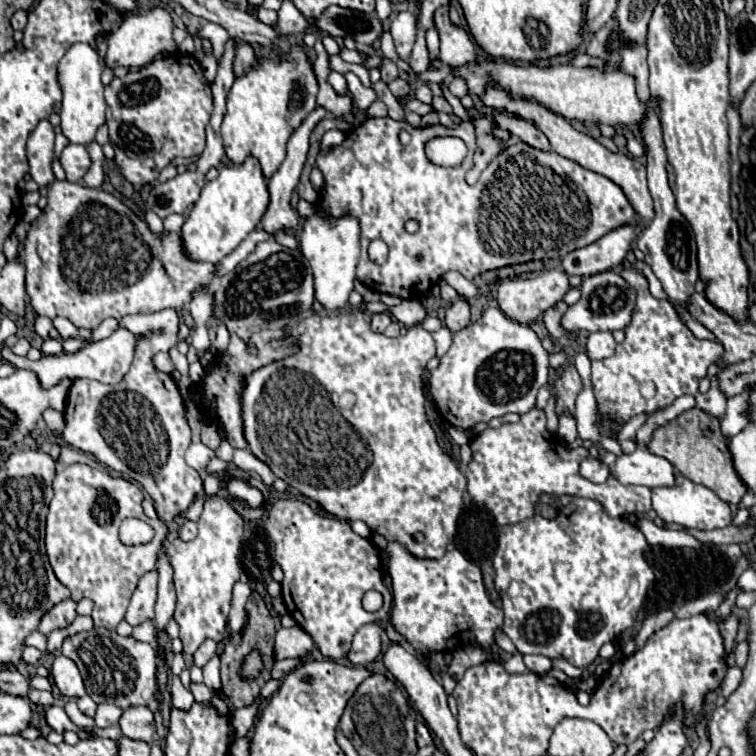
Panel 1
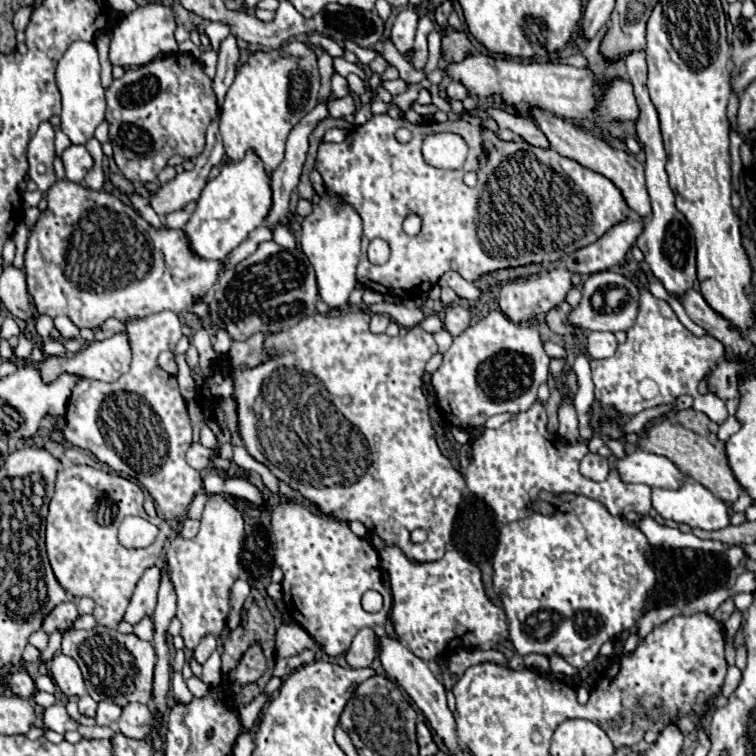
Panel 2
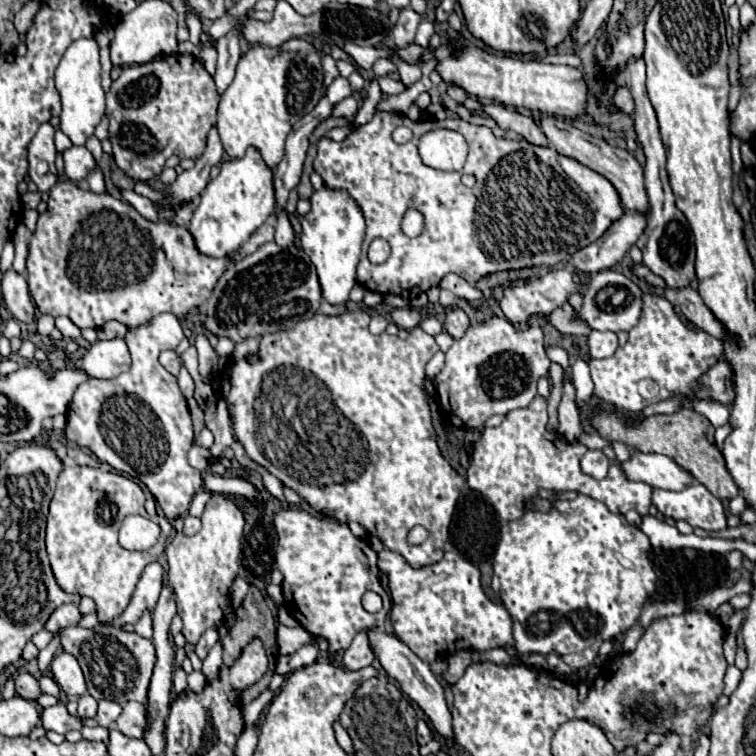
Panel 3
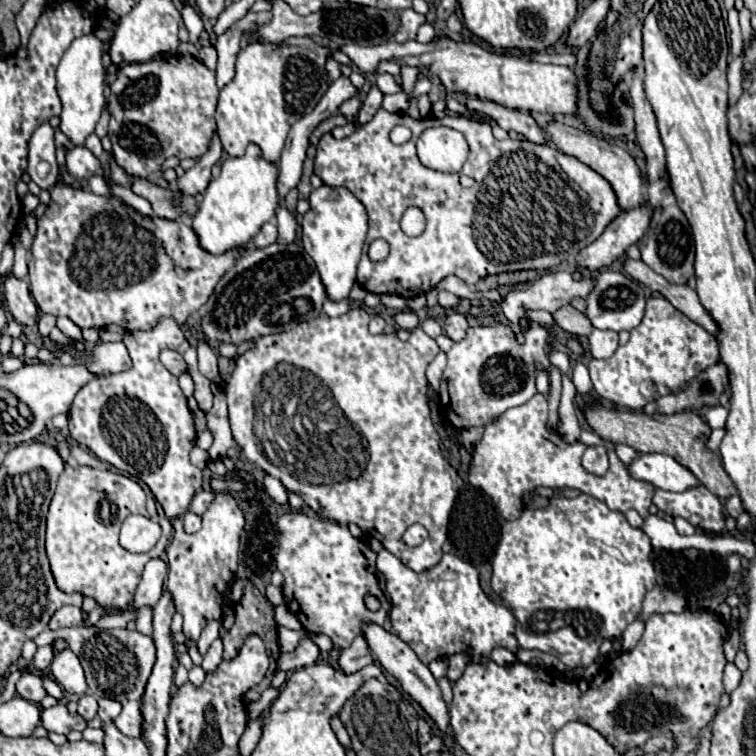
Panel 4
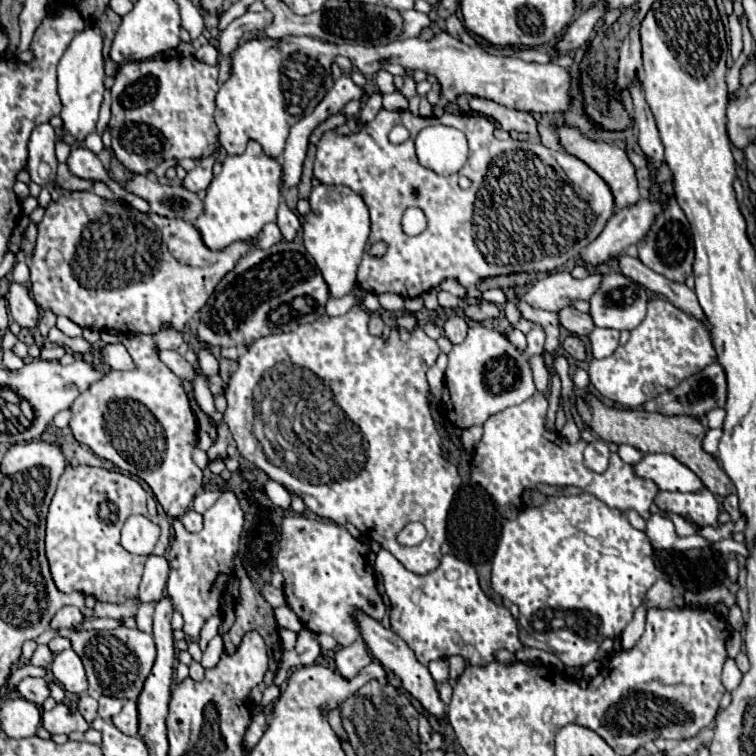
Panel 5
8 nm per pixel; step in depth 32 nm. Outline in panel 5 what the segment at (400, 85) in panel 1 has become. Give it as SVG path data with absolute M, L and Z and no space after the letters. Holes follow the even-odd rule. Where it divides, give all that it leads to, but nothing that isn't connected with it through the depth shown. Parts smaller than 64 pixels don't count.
M380 70L380 72L376 74L376 84L378 84L378 88L380 88L382 94L396 92L396 86L394 86L394 80L392 80L392 74L390 74L390 72Z

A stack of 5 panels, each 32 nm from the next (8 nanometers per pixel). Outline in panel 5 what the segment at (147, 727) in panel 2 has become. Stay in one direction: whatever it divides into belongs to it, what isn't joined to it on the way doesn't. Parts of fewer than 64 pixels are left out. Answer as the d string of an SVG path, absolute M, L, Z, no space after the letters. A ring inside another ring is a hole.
M128 700L118 716L112 718L114 726L126 736L138 736L138 704Z

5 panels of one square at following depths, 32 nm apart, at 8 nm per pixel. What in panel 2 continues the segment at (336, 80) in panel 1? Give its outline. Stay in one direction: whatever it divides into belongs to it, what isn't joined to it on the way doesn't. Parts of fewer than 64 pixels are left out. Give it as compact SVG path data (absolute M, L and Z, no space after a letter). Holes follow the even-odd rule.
M334 74L334 76L332 76L332 94L334 94L336 98L342 98L342 96L348 96L348 94L350 94L348 83L344 76L340 76L340 74Z

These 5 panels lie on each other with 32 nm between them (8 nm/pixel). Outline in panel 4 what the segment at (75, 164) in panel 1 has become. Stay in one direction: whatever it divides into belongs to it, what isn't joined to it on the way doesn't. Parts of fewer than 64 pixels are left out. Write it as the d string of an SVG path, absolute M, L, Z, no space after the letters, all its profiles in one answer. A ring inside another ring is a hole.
M74 146L66 150L66 172L76 180L88 180L94 174L102 174L102 168L88 148Z

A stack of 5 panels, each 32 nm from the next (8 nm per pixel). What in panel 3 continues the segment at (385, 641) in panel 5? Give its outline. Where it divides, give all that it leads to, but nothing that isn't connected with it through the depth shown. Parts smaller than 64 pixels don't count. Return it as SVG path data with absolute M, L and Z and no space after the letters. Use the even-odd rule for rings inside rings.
M378 628L370 630L370 636L372 636L372 648L376 652L376 658L380 660L382 668L386 670L388 676L392 676L394 680L398 680L400 688L424 710L424 714L430 718L434 730L446 740L448 746L454 746L456 740L454 740L454 726L452 726L452 714L446 706L446 698L444 698L444 688L442 684L438 682L438 678L432 674L430 666L426 662L422 662L404 642L400 642L396 636L392 634L386 634L386 632L380 632Z

